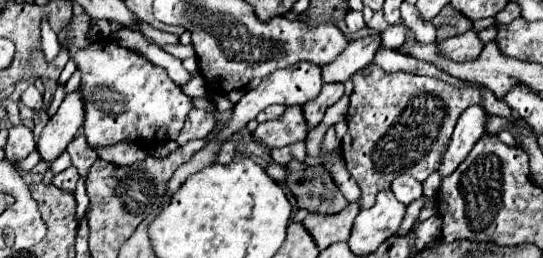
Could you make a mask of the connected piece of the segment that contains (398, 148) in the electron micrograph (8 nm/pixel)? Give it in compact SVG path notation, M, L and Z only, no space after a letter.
M375 61L357 71L351 81L355 87L349 97L349 129L341 141L341 151L347 171L363 191L363 209L373 207L377 193L389 189L395 177L411 175L423 183L437 171L441 155L449 145L453 123L467 107L479 105L479 89L475 87L453 87L445 81L405 71L381 75L381 67Z

